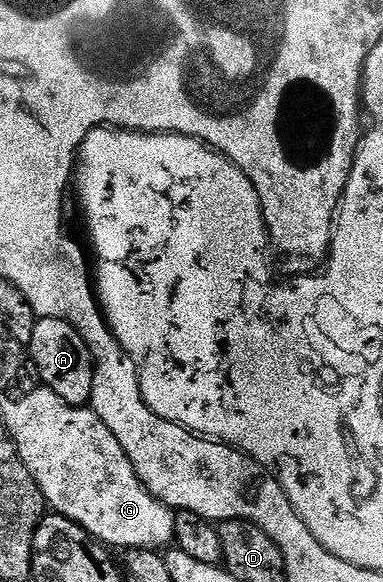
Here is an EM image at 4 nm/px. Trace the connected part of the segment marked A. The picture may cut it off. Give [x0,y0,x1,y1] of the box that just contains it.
[26,319,94,407]

